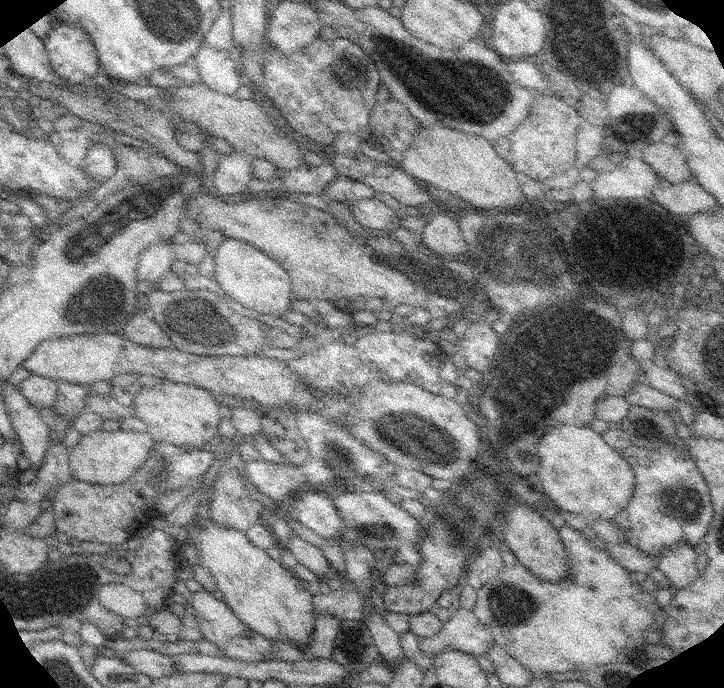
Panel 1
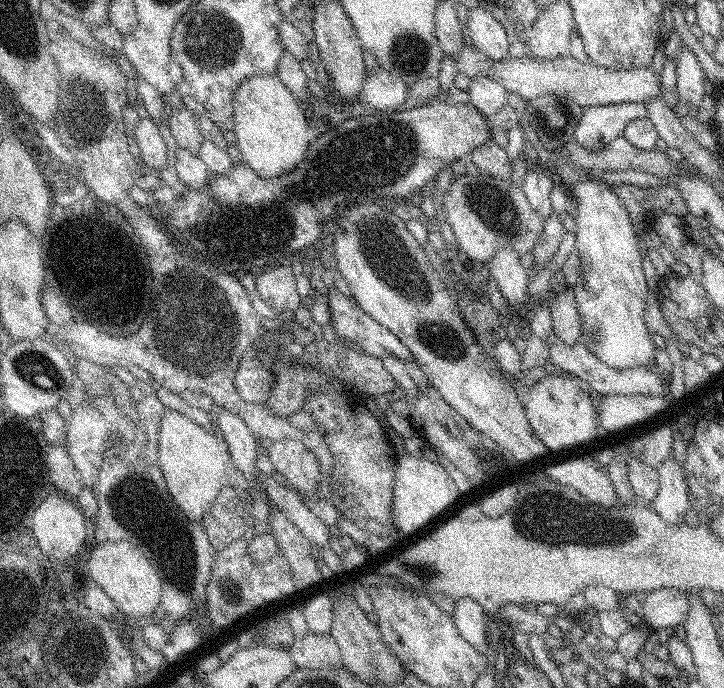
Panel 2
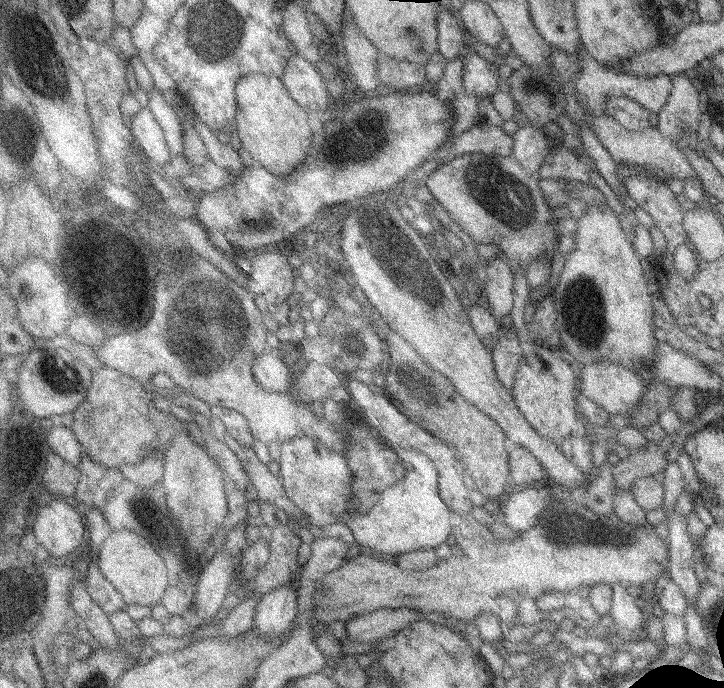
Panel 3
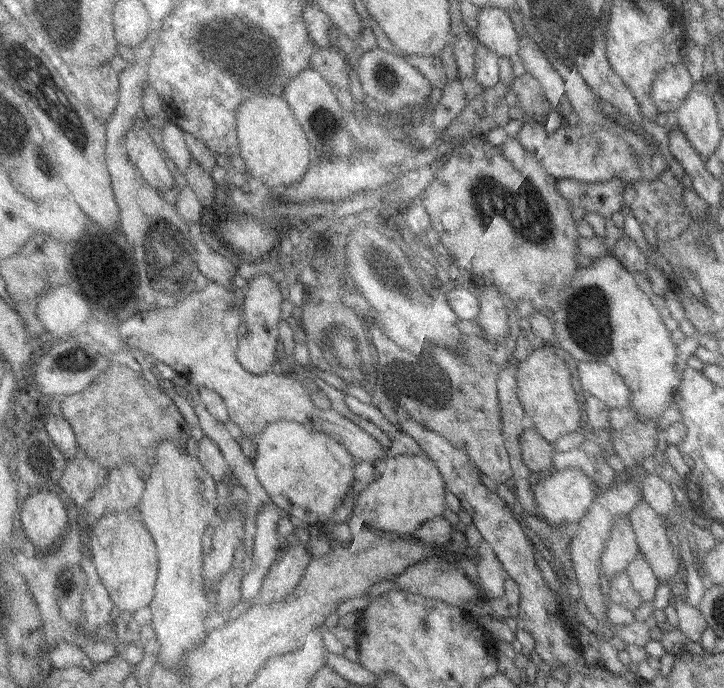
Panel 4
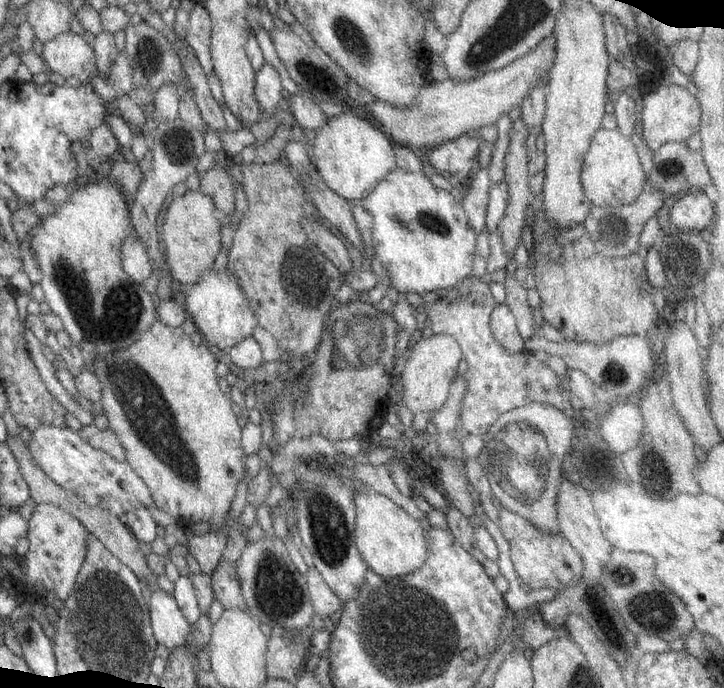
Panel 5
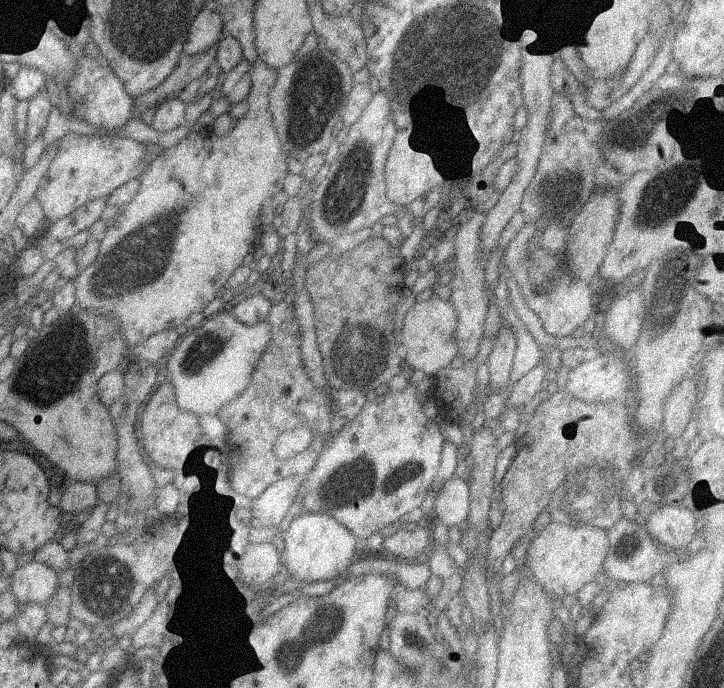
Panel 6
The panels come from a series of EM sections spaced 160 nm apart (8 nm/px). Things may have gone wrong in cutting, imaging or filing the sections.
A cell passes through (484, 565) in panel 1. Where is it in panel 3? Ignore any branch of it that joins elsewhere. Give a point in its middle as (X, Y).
(362, 56)

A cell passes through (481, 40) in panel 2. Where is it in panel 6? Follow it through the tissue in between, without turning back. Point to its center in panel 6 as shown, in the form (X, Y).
(208, 29)

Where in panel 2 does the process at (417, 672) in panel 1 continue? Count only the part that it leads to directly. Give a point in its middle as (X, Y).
(548, 38)

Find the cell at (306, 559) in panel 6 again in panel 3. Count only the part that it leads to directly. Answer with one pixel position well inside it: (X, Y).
(415, 515)

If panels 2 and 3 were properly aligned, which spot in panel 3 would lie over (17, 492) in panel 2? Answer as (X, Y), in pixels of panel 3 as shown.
(18, 491)

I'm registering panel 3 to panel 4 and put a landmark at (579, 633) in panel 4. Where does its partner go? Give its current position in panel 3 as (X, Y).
(561, 634)

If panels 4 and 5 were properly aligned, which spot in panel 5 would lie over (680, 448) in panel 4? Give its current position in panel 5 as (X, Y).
(73, 180)

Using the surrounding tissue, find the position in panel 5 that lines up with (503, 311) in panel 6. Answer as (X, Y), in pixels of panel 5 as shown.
(487, 404)

